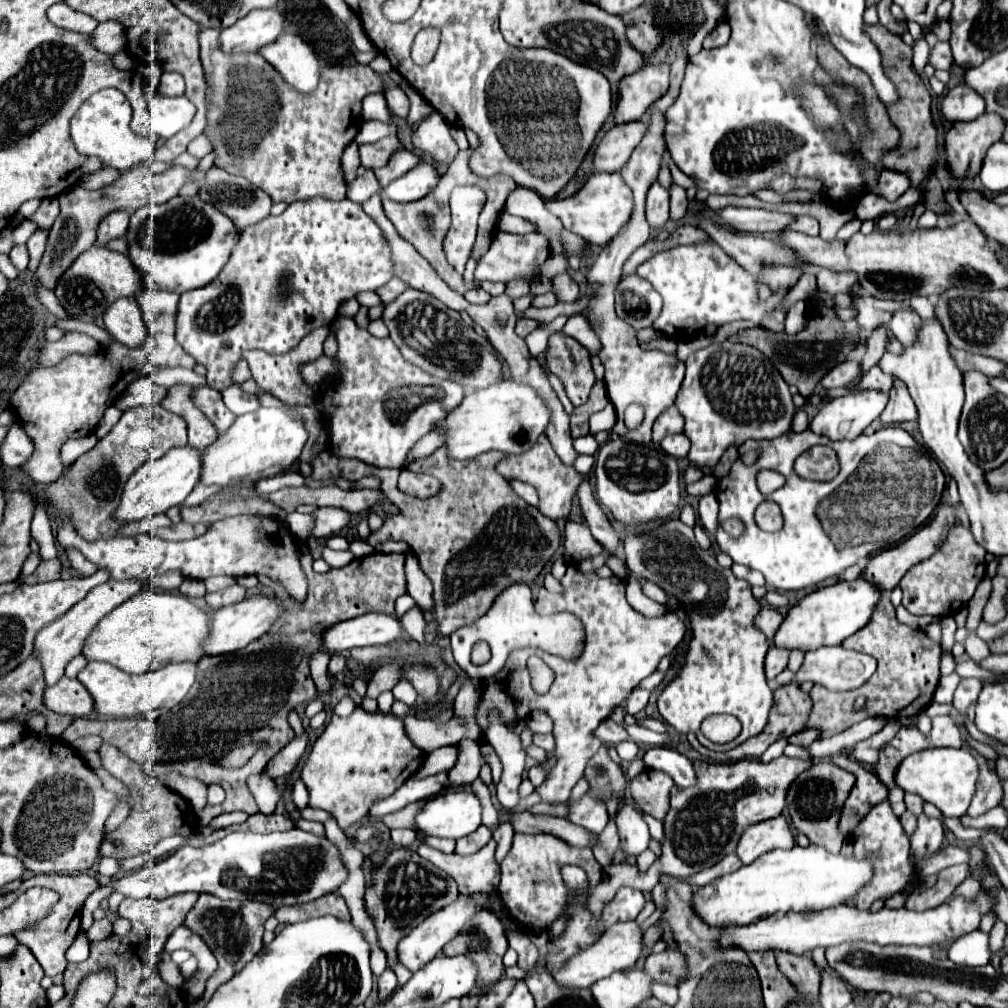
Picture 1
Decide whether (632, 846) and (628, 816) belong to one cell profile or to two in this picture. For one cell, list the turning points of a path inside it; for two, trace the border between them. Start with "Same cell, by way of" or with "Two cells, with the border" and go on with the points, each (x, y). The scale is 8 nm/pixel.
Same cell, by way of (629, 831)

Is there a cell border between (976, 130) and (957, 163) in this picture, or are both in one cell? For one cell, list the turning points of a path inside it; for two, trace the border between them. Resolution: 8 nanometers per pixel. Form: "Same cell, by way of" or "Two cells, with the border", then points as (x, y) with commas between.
Same cell, by way of (964, 155), (959, 164)

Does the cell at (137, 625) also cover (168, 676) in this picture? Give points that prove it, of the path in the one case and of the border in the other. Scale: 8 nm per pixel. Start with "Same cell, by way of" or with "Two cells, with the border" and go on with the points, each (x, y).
Two cells, with the border (89, 663), (109, 662), (117, 669), (135, 675), (159, 670), (168, 664), (183, 661), (197, 663)

